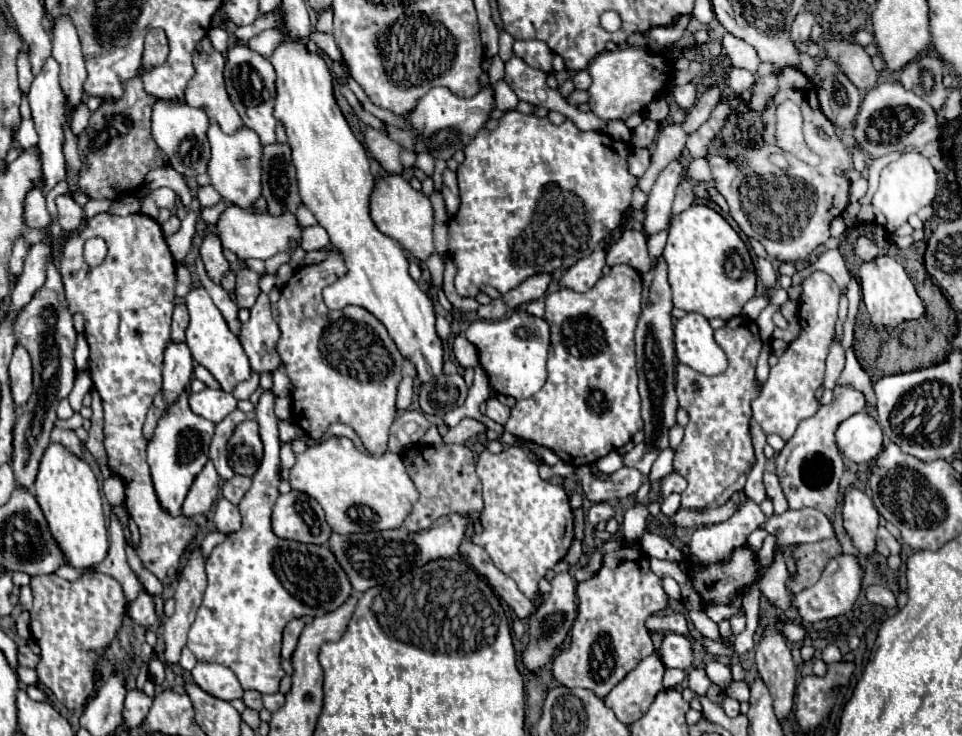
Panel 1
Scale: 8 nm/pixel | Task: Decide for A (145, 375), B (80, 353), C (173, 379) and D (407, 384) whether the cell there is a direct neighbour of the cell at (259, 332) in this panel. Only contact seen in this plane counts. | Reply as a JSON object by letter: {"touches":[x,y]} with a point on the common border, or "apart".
{"A":"apart","B":"apart","C":"apart","D":"apart"}

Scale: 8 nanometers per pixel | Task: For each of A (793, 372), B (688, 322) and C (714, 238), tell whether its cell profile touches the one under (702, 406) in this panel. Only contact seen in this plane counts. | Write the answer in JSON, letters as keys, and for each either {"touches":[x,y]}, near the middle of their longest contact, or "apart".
{"A":{"touches":[753,401]},"B":{"touches":[702,372]},"C":{"touches":[733,317]}}

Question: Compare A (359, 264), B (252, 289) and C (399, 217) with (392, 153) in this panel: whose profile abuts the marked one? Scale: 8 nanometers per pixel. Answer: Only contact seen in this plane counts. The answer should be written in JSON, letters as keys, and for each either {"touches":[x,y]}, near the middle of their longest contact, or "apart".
{"A":{"touches":[366,150]},"B":"apart","C":{"touches":[393,173]}}

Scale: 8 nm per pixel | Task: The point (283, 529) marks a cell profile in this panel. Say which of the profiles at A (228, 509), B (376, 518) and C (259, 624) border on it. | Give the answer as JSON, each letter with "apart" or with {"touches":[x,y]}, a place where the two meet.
{"A":"apart","B":{"touches":[317,502]},"C":{"touches":[289,538]}}

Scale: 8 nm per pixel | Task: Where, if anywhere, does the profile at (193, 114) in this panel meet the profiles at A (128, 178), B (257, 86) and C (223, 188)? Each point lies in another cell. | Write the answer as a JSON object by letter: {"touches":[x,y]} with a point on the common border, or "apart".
{"A":{"touches":[153,137]},"B":"apart","C":{"touches":[209,146]}}

